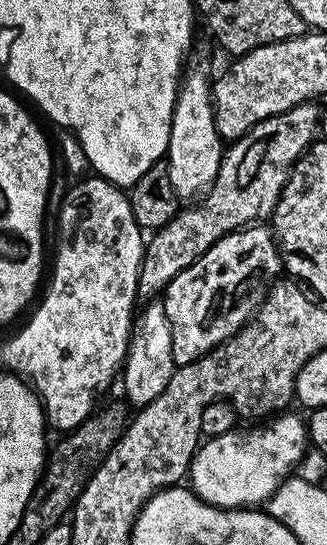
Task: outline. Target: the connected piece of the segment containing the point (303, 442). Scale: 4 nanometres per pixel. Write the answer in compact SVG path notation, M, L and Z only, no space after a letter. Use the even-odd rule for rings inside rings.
M281 412L267 423L257 424L257 429L240 427L226 435L207 438L197 448L190 466L192 492L221 509L256 507L267 502L284 478L299 466L310 445L305 418L292 412Z

